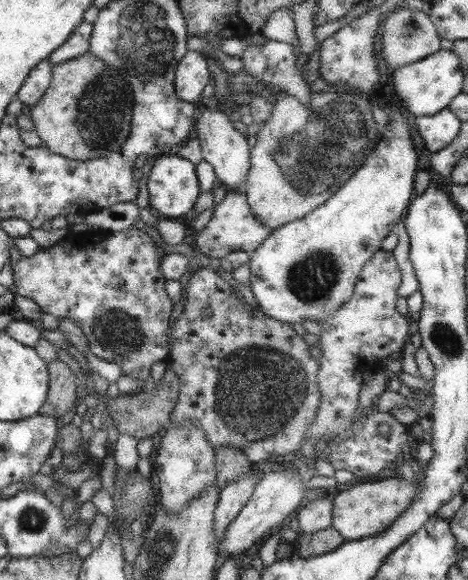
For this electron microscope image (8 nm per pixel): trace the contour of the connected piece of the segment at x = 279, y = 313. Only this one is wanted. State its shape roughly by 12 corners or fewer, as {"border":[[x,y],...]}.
{"border":[[406,115],[332,199],[251,253],[258,306],[327,321],[405,217]]}

